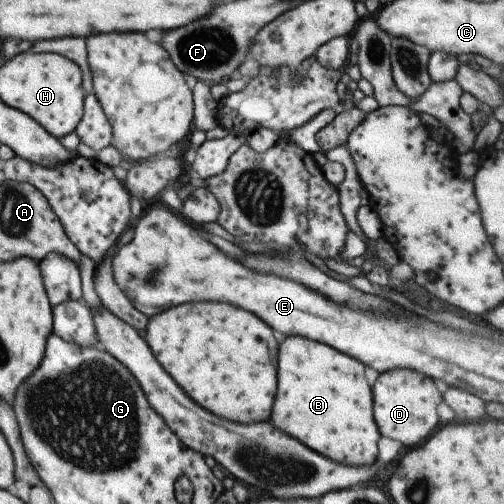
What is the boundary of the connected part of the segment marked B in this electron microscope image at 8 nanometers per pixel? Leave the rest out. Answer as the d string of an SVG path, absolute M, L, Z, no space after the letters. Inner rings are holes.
M287 336L279 344L277 394L269 422L331 460L361 466L377 458L375 442L379 432L371 416L371 388L365 382L363 366L321 342Z

